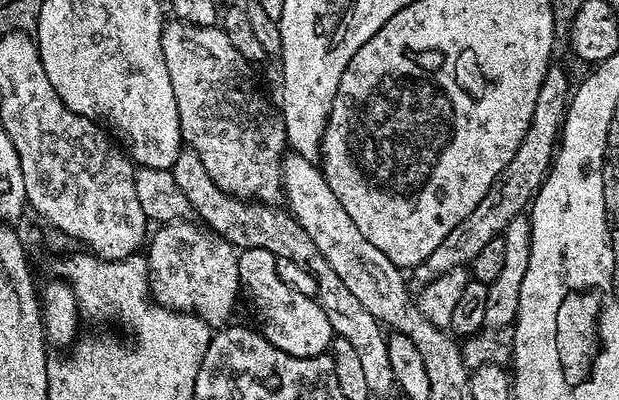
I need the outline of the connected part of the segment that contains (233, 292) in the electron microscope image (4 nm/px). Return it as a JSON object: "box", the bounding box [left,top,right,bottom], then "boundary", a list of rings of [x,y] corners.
{"box":[149,219,240,329],"boundary":[[[175,219],[172,223],[163,223],[155,235],[153,232],[149,236],[150,297],[170,311],[198,315],[211,329],[221,329],[231,322],[234,302],[238,295],[240,299],[238,251],[205,226],[190,222]]]}

